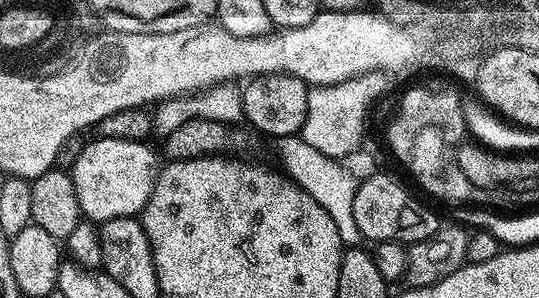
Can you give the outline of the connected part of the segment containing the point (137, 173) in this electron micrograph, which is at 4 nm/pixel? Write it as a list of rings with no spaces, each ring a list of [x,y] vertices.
[[[99,136],[92,144],[84,143],[75,165],[70,168],[71,181],[77,194],[80,213],[88,221],[102,222],[122,216],[138,217],[149,202],[155,185],[155,156],[142,140],[129,142]]]

